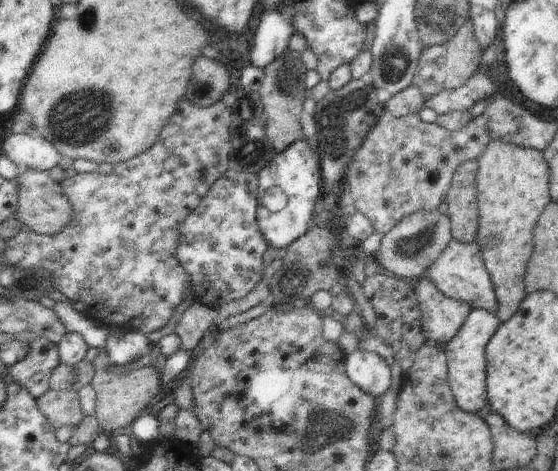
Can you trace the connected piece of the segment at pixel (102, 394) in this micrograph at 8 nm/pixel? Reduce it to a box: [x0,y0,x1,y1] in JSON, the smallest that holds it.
[90,349,161,433]

